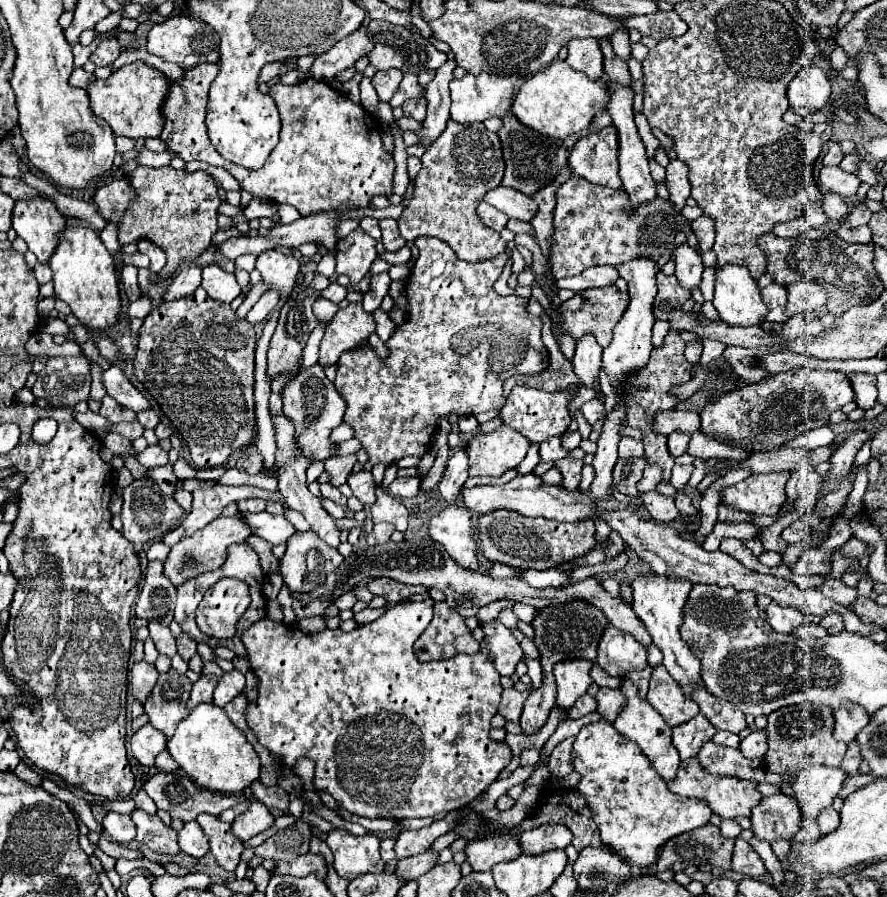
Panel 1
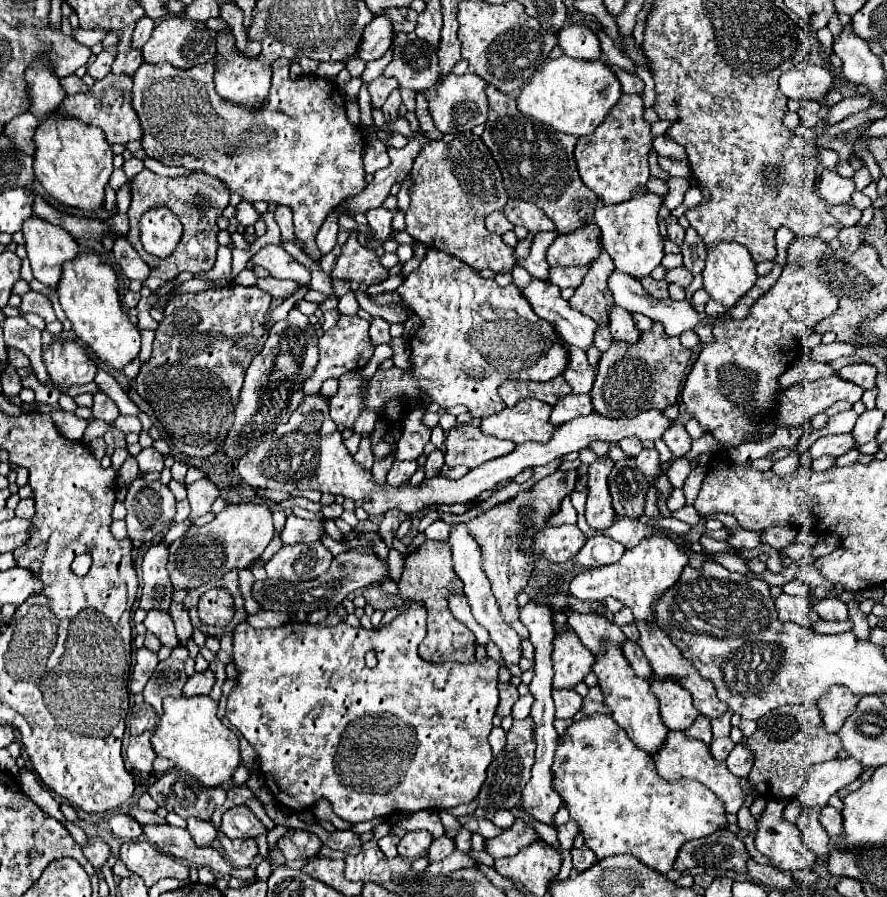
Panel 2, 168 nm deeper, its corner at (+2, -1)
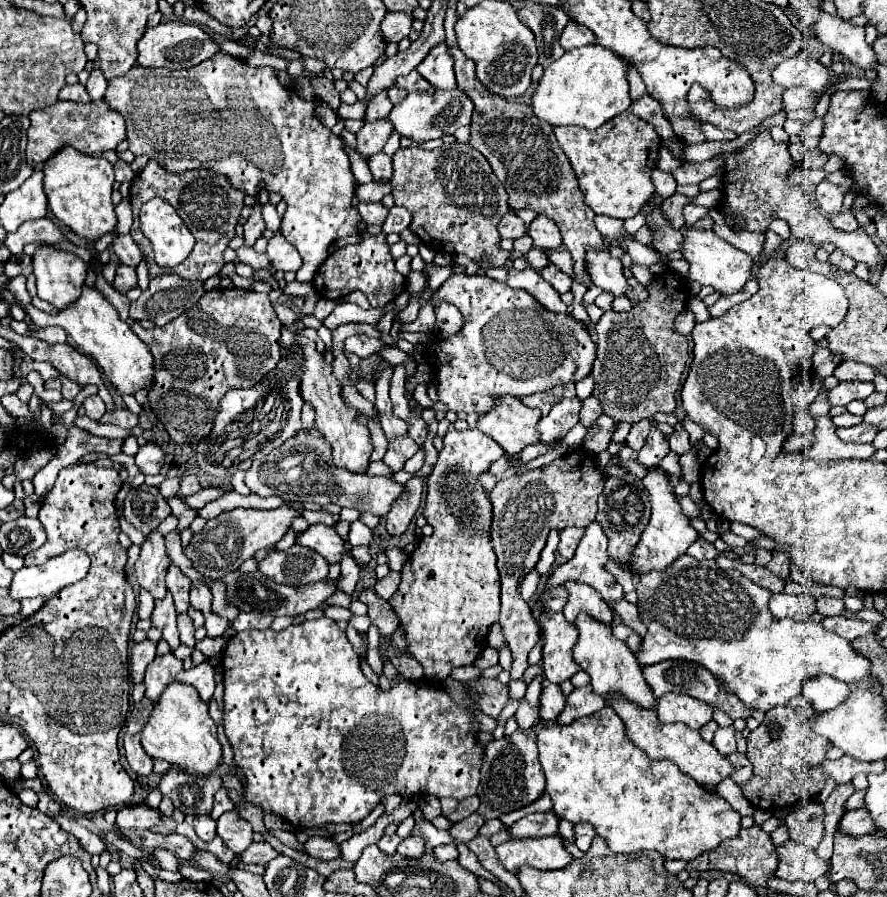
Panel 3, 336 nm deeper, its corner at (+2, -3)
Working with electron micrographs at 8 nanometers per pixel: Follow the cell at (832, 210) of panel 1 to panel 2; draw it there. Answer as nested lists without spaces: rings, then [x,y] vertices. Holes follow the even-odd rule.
[[[845,203],[845,205],[837,205],[837,207],[831,207],[829,213],[843,225],[843,227],[851,227],[859,221],[861,217],[861,211],[857,207],[853,207],[851,203]]]

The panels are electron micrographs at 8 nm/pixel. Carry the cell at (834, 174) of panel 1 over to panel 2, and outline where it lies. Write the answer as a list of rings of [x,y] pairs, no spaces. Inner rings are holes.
[[[823,171],[821,181],[819,181],[819,193],[829,205],[843,205],[851,201],[851,195],[855,191],[855,185],[851,179],[841,177],[839,173],[833,171]]]

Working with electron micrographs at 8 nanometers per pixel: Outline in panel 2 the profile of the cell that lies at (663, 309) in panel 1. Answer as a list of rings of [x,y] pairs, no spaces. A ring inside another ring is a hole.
[[[643,277],[643,287],[645,287],[645,291],[651,295],[651,297],[655,297],[655,299],[665,299],[667,297],[667,281],[663,279],[663,281],[655,281],[655,279],[651,279],[651,277]]]

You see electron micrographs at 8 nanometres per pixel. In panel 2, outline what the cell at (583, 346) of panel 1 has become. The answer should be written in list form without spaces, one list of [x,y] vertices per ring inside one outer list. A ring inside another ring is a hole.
[[[531,277],[531,283],[525,285],[521,293],[531,303],[533,311],[557,329],[565,343],[587,351],[587,347],[593,343],[597,325],[591,321],[591,317],[571,309],[571,305],[561,299],[557,285]]]

